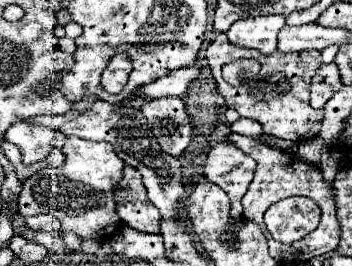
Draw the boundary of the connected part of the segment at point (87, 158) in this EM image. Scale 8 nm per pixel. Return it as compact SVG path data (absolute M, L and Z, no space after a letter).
M66 138L62 148L66 160L60 168L36 172L22 184L18 212L28 218L34 214L54 214L62 222L64 232L74 232L80 238L106 240L120 228L112 188L120 182L124 162L116 156L110 142L92 142L82 138Z

